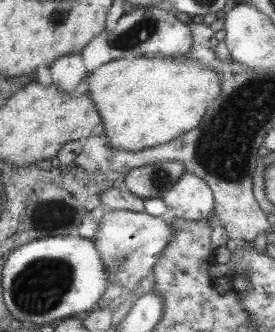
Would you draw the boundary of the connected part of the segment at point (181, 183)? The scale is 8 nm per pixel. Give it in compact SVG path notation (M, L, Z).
M188 171L163 194L162 200L170 215L180 219L200 221L209 218L213 212L213 191L204 179Z

